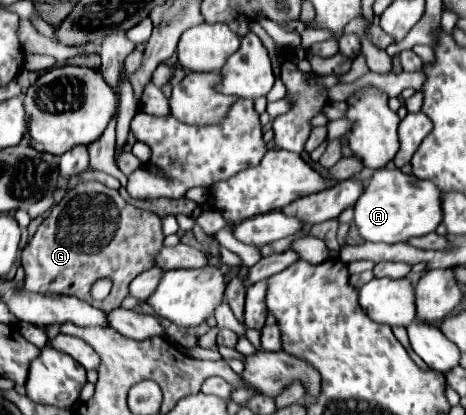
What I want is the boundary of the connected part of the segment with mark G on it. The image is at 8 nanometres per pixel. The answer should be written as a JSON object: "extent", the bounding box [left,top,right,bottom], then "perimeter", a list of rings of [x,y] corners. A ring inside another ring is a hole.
{"extent":[20,181,164,313],"perimeter":[[[84,181],[52,207],[34,239],[22,251],[20,263],[26,271],[24,287],[36,293],[74,295],[108,313],[128,297],[132,279],[152,267],[156,253],[162,249],[162,241],[164,235],[158,215],[132,207],[116,189],[108,189],[100,181]],[[100,277],[110,277],[114,289],[104,301],[94,301],[90,287]]]}

